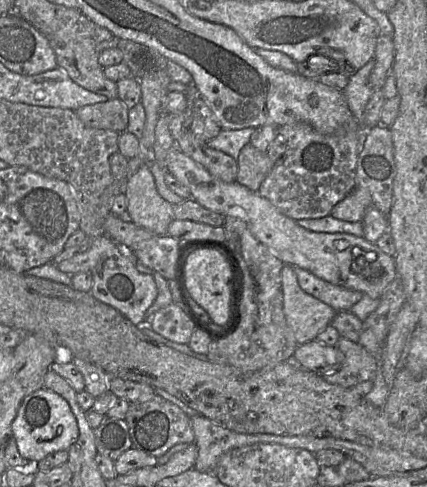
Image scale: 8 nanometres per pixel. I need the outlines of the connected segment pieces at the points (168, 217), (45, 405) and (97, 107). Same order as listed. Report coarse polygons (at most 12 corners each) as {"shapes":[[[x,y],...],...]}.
{"shapes":[[[147,165],[127,179],[126,218],[168,234],[173,205]],[[44,388],[23,399],[11,431],[37,462],[79,435],[68,402]],[[118,98],[75,112],[90,128],[123,133],[129,108]]]}

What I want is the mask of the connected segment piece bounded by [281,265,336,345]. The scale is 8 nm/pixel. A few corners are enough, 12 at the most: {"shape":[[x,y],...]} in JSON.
{"shape":[[281,270],[286,323],[298,345],[315,341],[335,310],[303,291]]}

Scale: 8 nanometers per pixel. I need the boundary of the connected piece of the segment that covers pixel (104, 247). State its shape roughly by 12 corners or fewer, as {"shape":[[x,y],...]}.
{"shape":[[108,236],[56,266],[91,273],[89,293],[136,326],[158,288]]}

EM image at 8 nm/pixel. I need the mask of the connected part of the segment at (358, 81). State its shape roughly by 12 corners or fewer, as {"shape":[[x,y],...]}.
{"shape":[[371,59],[349,76],[343,89],[351,112],[361,123],[373,93]]}

